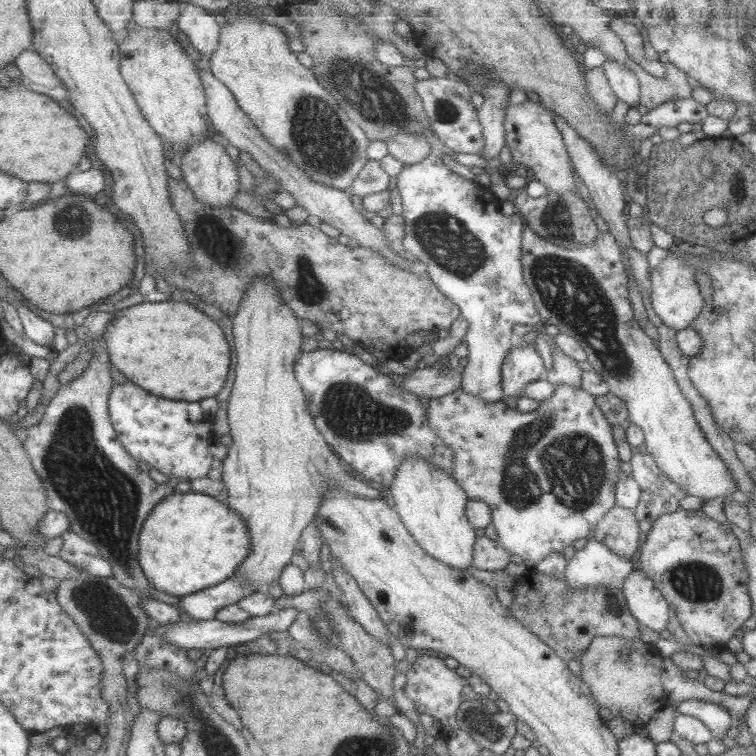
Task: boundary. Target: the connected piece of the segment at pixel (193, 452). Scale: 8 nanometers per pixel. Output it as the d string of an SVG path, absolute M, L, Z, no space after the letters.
M128 380L125 383L116 384L116 387L114 387L114 392L111 396L111 413L113 414L113 421L114 425L116 425L118 436L121 438L121 441L126 446L127 450L132 454L132 456L134 456L134 459L138 462L145 461L150 467L155 467L156 469L160 470L168 478L176 477L180 482L186 481L191 483L198 478L208 478L210 470L218 465L218 460L215 458L214 451L210 450L210 446L212 446L212 444L216 444L219 440L215 435L213 435L212 431L215 422L215 416L214 414L206 412L201 402L179 401L159 397L157 394L152 394L152 392L149 390L142 388L142 386L136 384L134 381Z

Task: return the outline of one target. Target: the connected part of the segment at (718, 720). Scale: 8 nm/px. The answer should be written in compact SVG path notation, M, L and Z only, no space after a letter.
M685 700L676 706L679 714L688 714L701 720L713 733L714 738L723 738L734 723L726 708L711 702Z

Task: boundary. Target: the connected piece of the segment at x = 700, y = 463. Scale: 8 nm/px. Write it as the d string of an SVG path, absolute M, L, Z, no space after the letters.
M525 225L521 262L524 264L525 281L532 288L533 300L541 313L541 323L554 324L561 332L580 342L589 364L608 383L609 392L626 403L631 424L642 429L648 454L654 456L654 461L667 478L686 490L689 496L703 499L704 503L718 497L730 499L737 490L735 479L707 442L690 401L682 394L659 347L644 333L634 317L629 299L628 274L621 252L618 242L609 232L601 233L592 244L566 248L546 241Z

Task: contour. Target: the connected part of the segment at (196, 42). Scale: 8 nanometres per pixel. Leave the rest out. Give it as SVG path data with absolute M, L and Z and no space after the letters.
M184 4L179 28L191 39L190 50L212 62L220 47L223 27L215 12L208 12L196 4Z

